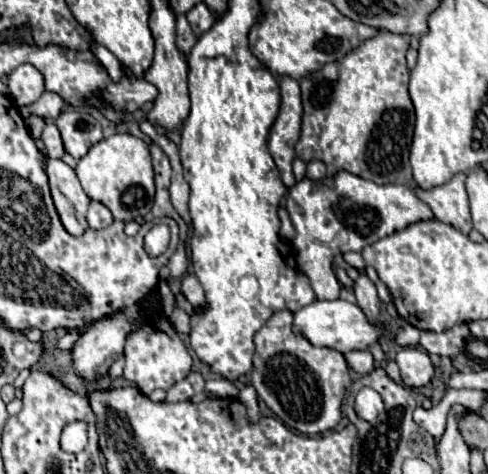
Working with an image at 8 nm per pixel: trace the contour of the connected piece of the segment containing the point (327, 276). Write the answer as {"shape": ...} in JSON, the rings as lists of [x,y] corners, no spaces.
{"shape":[[[337,171],[331,179],[309,179],[307,175],[297,181],[289,191],[287,191],[287,211],[291,217],[291,223],[297,231],[293,239],[293,249],[295,249],[295,259],[299,269],[309,277],[311,287],[317,295],[317,299],[337,299],[341,283],[337,281],[335,273],[331,271],[331,261],[339,253],[347,251],[361,251],[365,245],[371,245],[373,241],[387,237],[389,233],[397,229],[405,229],[405,225],[411,225],[421,219],[433,219],[431,209],[405,185],[377,185],[373,181],[365,181],[349,171]]]}

